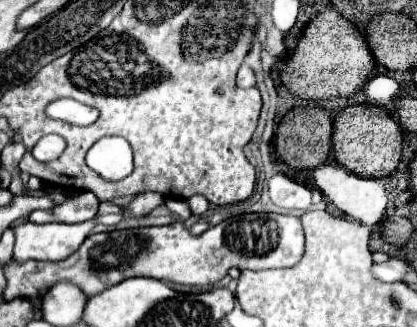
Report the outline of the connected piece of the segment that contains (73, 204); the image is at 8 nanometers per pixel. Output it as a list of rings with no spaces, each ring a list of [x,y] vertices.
[[[70,193],[68,199],[54,209],[32,211],[32,223],[82,223],[94,219],[98,199],[94,193]]]

